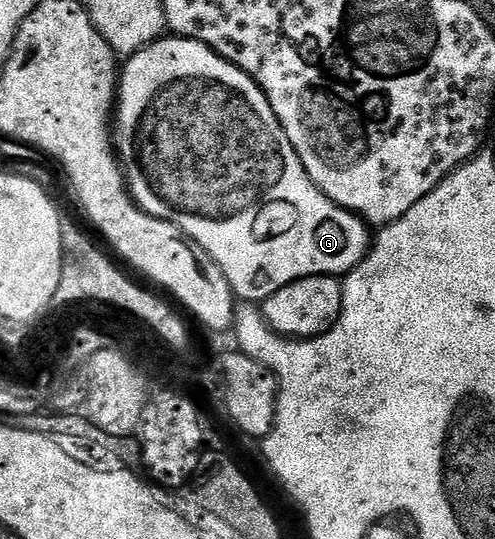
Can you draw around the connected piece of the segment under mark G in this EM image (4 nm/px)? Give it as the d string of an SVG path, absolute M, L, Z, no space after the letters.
M168 35L152 42L145 49L131 54L125 61L128 62L125 65L123 62L122 72L118 77L118 96L114 110L114 148L118 154L120 168L124 170L124 184L141 211L174 223L174 227L181 229L195 245L201 245L208 252L210 259L214 259L214 263L222 271L222 275L226 275L233 294L241 302L262 303L282 287L303 277L339 278L364 261L374 240L368 222L363 221L357 213L351 213L349 209L334 204L312 182L306 167L302 167L302 159L298 159L290 139L286 139L286 131L278 115L274 115L266 95L258 87L258 83L254 83L254 79L246 75L246 71L219 57L208 45L200 41L191 41L189 37L175 35Z

